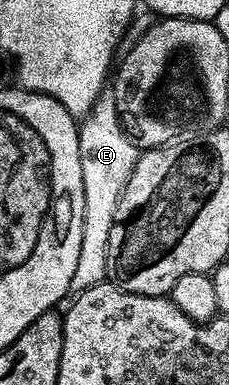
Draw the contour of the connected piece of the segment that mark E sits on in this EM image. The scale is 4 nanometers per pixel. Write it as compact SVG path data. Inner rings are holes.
M106 90L95 98L95 106L80 121L79 162L83 162L83 242L79 242L79 263L75 266L75 275L71 277L70 293L76 294L96 284L104 284L107 280L107 238L111 238L111 226L115 222L115 210L119 206L119 198L131 178L131 170L135 170L135 162L139 149L132 136L121 125L119 110L115 106L115 94Z

